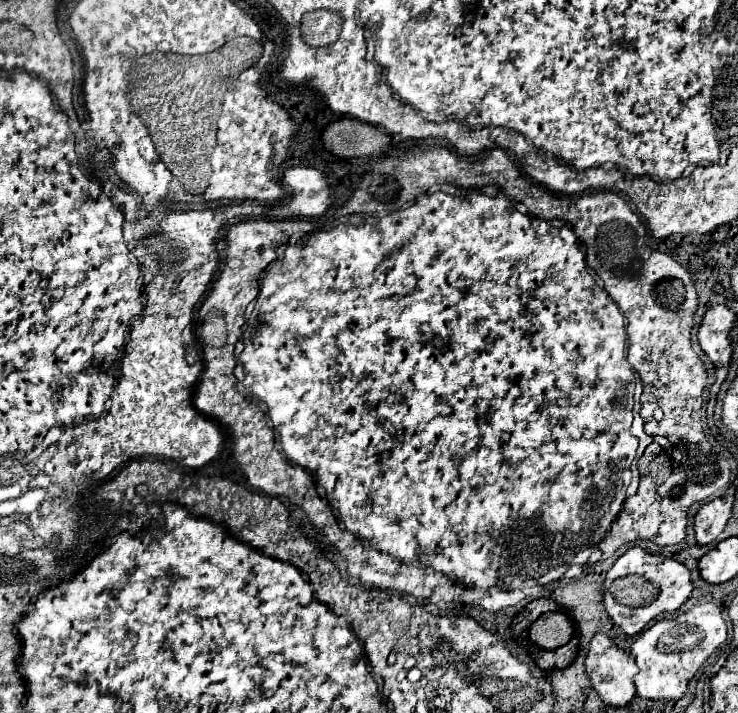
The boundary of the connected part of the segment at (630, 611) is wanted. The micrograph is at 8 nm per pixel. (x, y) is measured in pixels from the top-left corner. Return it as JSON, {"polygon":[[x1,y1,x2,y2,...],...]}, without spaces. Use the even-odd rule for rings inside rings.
{"polygon":[[641,547,627,549,615,561,615,565,607,573,605,585,609,585,605,589,605,609,613,623,621,625,627,635,637,635,651,619,663,613,679,611,693,591,691,573,683,563,653,555]]}

